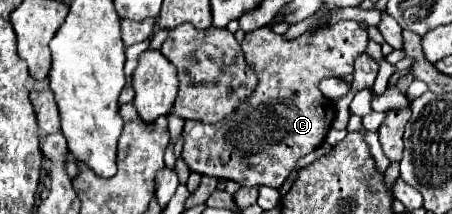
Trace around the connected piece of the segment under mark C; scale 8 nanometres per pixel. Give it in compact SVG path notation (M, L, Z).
M344 20L286 40L282 34L276 34L272 26L274 22L246 32L242 40L246 60L260 76L254 96L242 102L238 112L222 120L222 124L184 122L182 160L192 172L238 180L242 186L266 184L278 188L296 168L298 160L324 142L336 114L336 104L320 92L318 84L330 76L352 74L354 58L366 50L368 32L358 22Z

